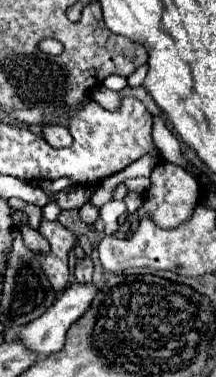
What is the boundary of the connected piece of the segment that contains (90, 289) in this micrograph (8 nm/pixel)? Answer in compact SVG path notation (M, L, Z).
M72 283L70 287L66 287L60 297L56 299L56 303L44 313L40 315L38 319L34 319L32 323L28 323L26 327L22 327L20 331L20 339L24 341L26 347L30 347L32 351L36 351L40 357L46 357L50 353L56 353L64 347L64 337L66 337L66 331L70 329L72 323L76 323L80 319L80 315L84 315L88 311L88 307L92 305L94 301L94 295L96 295L96 285L94 283Z

